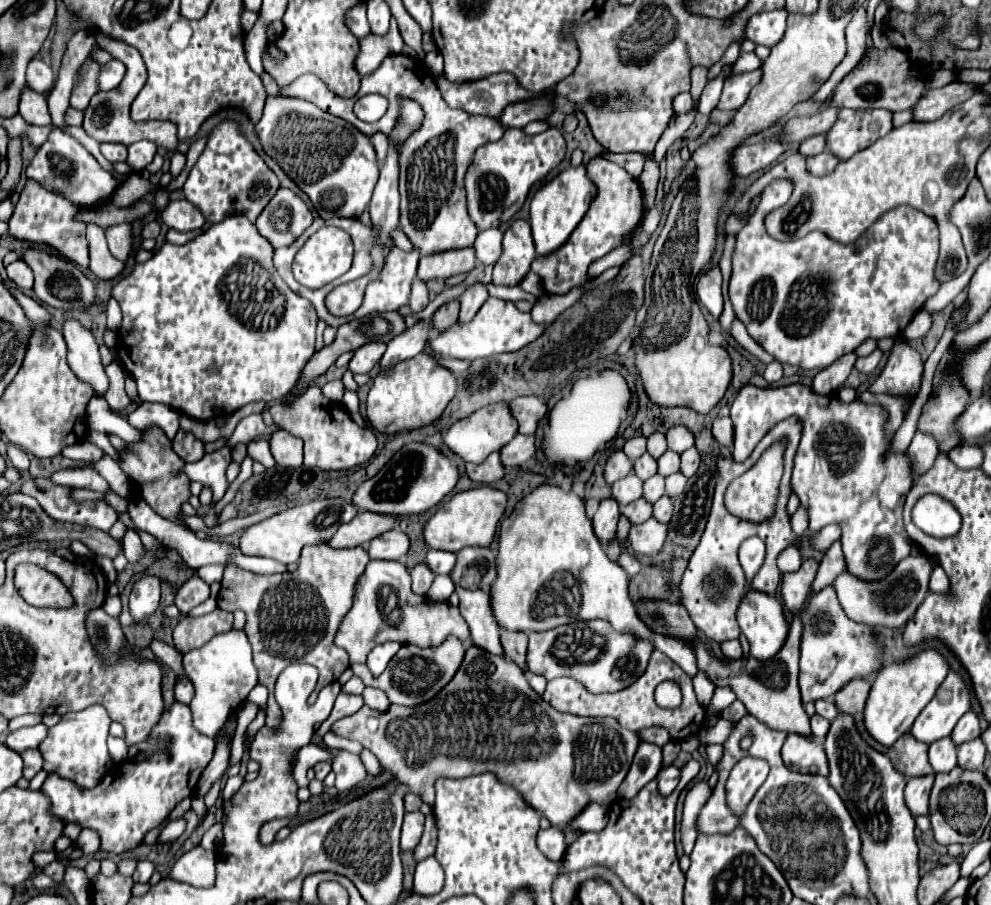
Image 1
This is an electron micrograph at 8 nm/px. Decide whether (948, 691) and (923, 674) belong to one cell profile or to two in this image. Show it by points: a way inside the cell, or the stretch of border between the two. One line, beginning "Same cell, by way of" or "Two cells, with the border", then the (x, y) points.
Two cells, with the border (910, 733), (915, 720), (922, 714), (923, 708), (935, 697), (937, 688), (948, 676), (948, 672)

